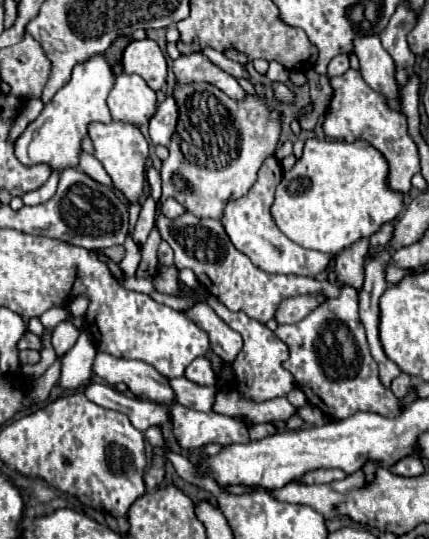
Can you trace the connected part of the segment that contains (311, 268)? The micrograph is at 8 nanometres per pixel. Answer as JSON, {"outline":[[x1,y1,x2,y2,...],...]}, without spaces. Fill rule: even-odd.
{"outline":[[269,156,263,166,259,168,259,176,257,176,257,182,251,186,251,190,237,198,237,200,231,200,227,202,225,210,223,210,223,216,221,216,221,224,227,232,227,236,231,238,233,246,247,254,251,258,251,262,265,270,267,274,297,274,297,276,315,276,319,274,321,270,325,270,329,264,331,264,331,256,323,254,323,252,317,252,317,250,307,250,299,244,295,244,293,240,289,240,279,228,277,224,273,222,271,214,269,214,269,208,273,204,273,194,275,194,275,188,279,184,283,176,283,168,279,164,279,160,275,156]]}

